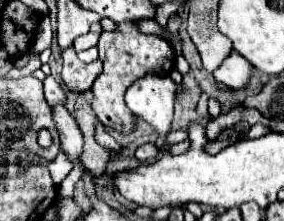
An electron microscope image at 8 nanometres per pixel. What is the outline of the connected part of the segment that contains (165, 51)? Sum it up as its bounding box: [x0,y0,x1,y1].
[92,21,176,131]

